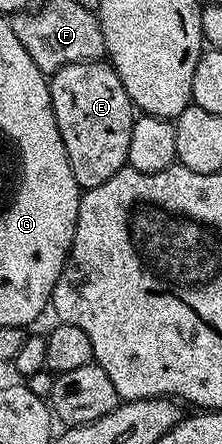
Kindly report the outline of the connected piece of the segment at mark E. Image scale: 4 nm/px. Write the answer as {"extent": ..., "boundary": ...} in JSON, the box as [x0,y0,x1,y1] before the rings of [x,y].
{"extent":[48,61,136,189],"boundary":[[[99,61],[64,65],[55,75],[49,76],[48,82],[56,125],[60,129],[68,161],[72,165],[72,177],[76,177],[79,188],[82,189],[104,185],[108,177],[115,175],[121,167],[127,166],[128,141],[132,141],[132,125],[136,118],[135,105],[128,97],[120,77],[109,62]]]}

